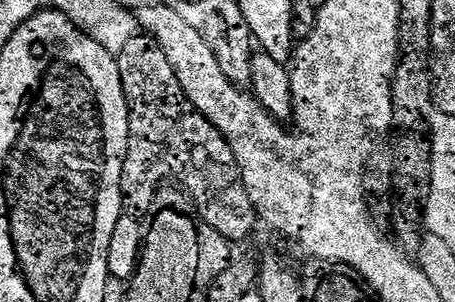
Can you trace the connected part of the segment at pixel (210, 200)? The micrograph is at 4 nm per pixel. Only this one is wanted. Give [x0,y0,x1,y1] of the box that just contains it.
[117,35,257,241]

